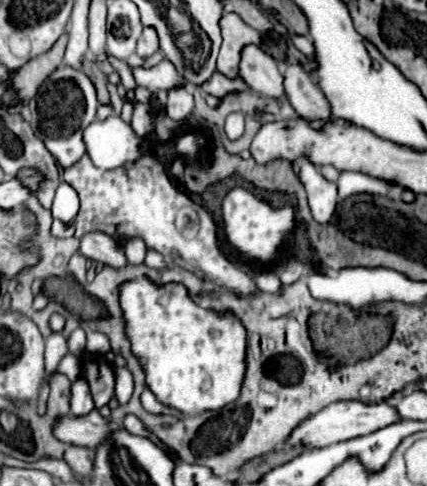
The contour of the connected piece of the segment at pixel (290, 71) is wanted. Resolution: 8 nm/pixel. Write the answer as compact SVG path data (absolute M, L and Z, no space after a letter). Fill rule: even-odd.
M287 63L285 71L285 93L301 119L313 129L321 129L333 119L329 101L315 83L313 75L303 71L299 63Z

